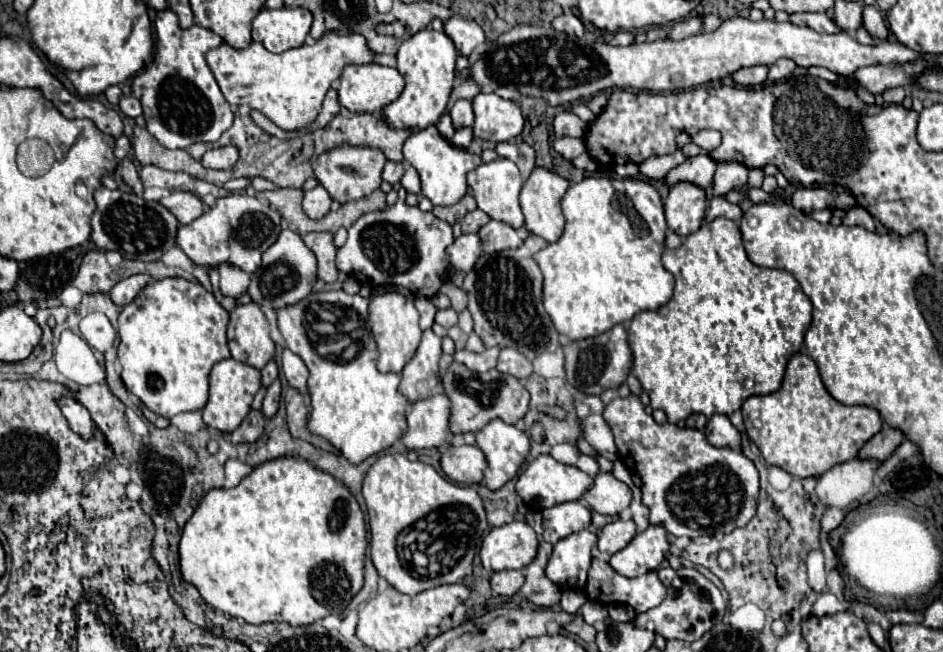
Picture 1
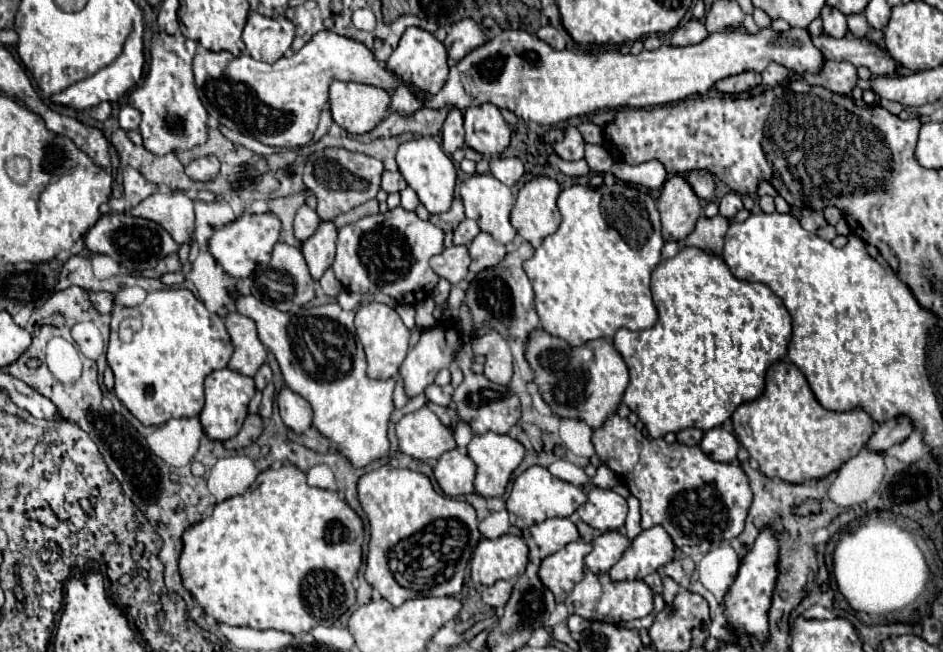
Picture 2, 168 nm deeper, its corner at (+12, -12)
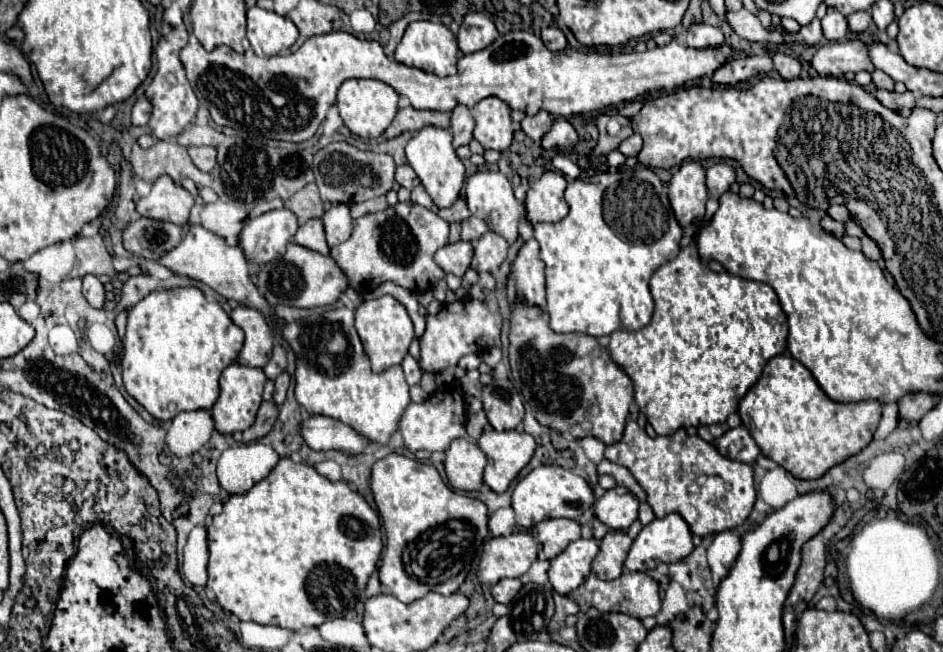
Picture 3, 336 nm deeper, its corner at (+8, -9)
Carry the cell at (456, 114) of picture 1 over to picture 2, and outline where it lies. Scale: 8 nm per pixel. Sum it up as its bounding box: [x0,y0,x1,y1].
[441,109,465,155]

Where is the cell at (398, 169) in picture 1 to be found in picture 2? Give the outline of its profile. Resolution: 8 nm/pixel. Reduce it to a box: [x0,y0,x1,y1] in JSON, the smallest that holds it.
[381,171,407,193]

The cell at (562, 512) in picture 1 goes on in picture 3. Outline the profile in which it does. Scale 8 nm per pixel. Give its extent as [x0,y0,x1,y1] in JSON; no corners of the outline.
[533,518,581,560]

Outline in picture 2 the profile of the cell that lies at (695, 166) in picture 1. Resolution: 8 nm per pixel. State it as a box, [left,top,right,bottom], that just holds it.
[687,169,715,199]

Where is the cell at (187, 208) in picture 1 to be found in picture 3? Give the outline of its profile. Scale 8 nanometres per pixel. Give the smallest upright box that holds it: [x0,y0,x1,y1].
[137,176,193,224]

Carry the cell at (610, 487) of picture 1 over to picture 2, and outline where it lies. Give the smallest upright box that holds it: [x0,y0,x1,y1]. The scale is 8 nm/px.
[577,489,627,531]

